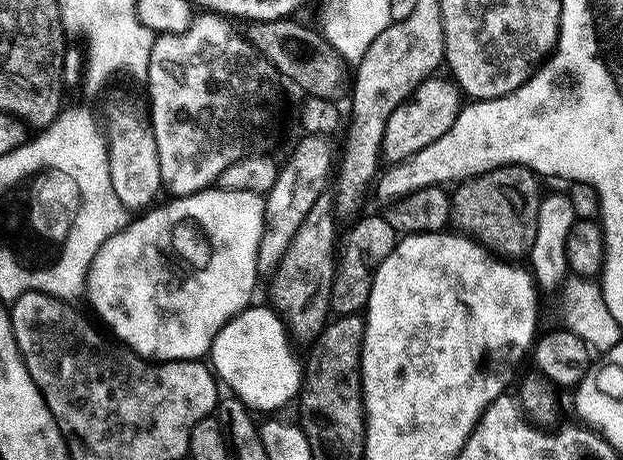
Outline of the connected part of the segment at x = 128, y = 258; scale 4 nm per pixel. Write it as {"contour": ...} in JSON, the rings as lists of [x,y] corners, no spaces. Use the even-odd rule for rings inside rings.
{"contour":[[[208,189],[192,195],[171,197],[168,200],[168,203],[160,202],[158,205],[144,210],[138,217],[132,218],[123,230],[117,232],[113,237],[109,237],[109,241],[105,241],[105,245],[101,245],[97,257],[93,257],[93,265],[87,274],[85,299],[91,302],[92,309],[111,326],[112,332],[110,331],[110,334],[122,346],[136,351],[144,359],[152,361],[166,361],[168,359],[202,360],[210,352],[211,343],[217,337],[220,329],[239,312],[246,311],[252,302],[251,294],[255,291],[255,281],[257,281],[258,243],[263,235],[263,224],[266,217],[265,199],[264,196],[257,193]]]}

